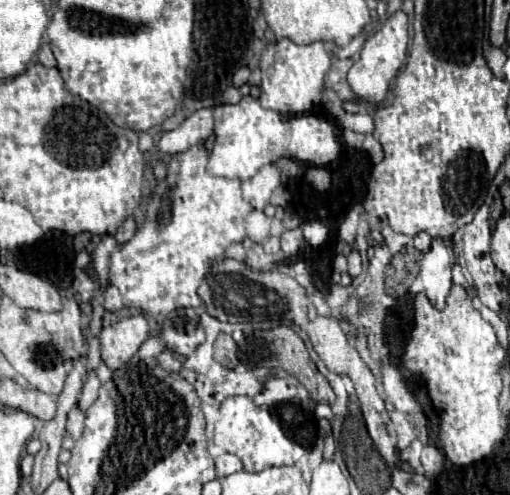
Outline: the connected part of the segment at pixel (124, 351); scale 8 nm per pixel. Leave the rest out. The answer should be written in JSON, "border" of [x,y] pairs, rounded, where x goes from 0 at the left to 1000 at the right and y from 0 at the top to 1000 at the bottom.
{"border":[[[284,636],[245,640],[214,661],[206,661],[194,677],[198,689],[198,721],[214,745],[233,745],[245,737],[288,685],[296,661]]]}

